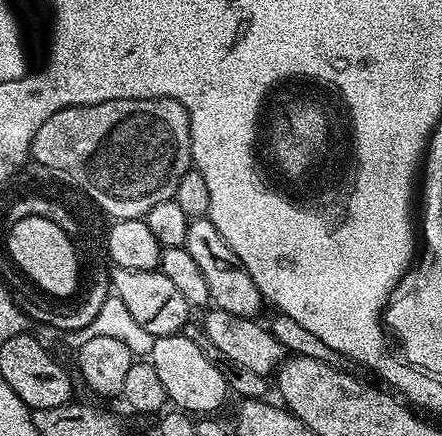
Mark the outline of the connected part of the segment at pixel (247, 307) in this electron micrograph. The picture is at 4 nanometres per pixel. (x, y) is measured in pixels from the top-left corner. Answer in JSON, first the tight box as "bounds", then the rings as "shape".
{"bounds":[184,217,264,320],"shape":[[[209,217],[191,219],[188,233],[184,233],[184,247],[192,256],[192,261],[196,261],[200,273],[204,273],[204,285],[214,307],[224,309],[224,313],[236,313],[236,317],[248,317],[253,320],[259,318],[262,302],[264,303],[262,289],[256,285],[246,266],[239,261],[238,255],[232,253],[224,237],[220,237],[216,225],[212,225]]]}

